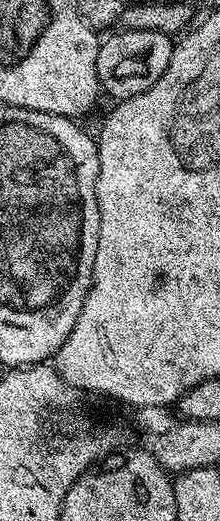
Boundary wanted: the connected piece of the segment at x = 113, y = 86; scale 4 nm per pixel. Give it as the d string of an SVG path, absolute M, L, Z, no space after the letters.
M121 29L120 34L116 33L109 33L101 41L96 71L101 91L105 95L109 94L112 100L123 100L146 92L159 80L170 64L174 42L169 35L162 32Z

